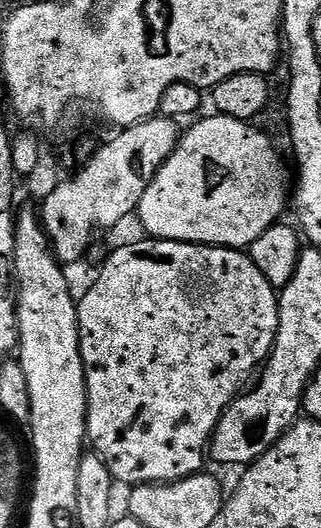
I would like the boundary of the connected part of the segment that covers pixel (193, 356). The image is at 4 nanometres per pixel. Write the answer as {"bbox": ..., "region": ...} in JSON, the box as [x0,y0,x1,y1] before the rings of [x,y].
{"bbox":[78,237,279,484],"region":[[[143,237],[140,243],[119,247],[103,263],[91,288],[78,300],[79,352],[87,378],[87,438],[94,454],[101,456],[116,484],[175,483],[204,470],[203,455],[208,454],[211,435],[217,429],[229,404],[243,394],[271,353],[279,328],[279,296],[277,288],[265,281],[265,273],[253,265],[250,254],[234,247],[209,247],[202,243],[178,243],[172,239]]]}

